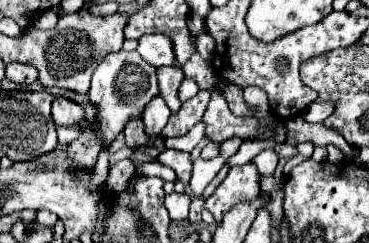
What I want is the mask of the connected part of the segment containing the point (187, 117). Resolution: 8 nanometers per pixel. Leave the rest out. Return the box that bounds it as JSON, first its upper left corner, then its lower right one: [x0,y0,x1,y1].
[162,91,210,139]

